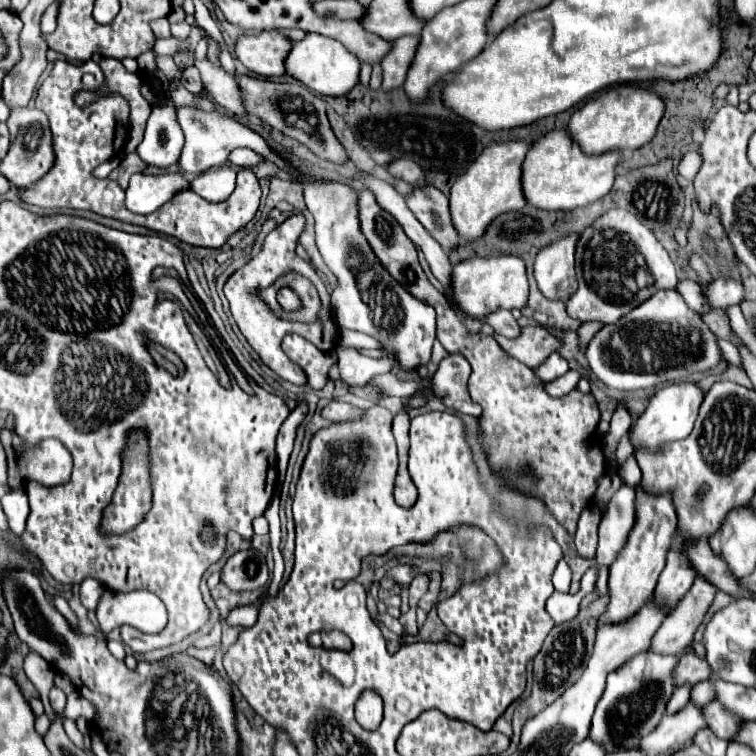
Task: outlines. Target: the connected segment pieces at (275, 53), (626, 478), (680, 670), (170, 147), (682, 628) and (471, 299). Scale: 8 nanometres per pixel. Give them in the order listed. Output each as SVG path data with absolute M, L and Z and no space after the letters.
M260 32L256 36L240 36L236 42L236 58L260 76L286 74L284 62L292 40L280 32Z
M630 456L630 458L620 466L618 476L620 476L620 480L622 480L624 484L634 484L634 486L640 484L640 476L642 476L642 474L640 474L640 468L638 468L634 456Z
M688 650L682 654L680 662L678 662L678 668L676 668L676 680L678 680L678 686L684 684L684 682L692 682L692 684L698 684L702 680L708 680L712 676L712 668L710 664L696 656L694 650Z
M162 98L152 102L152 112L146 124L146 134L138 146L138 154L146 164L170 168L178 164L184 136L176 120L176 106L172 100Z
M696 576L692 588L668 614L656 636L652 638L650 650L660 654L682 654L692 642L692 636L704 620L708 608L714 602L718 588L714 588L702 576Z
M472 256L470 260L462 260L454 266L454 286L452 296L454 304L472 318L484 320L488 312L498 308L514 310L522 308L528 300L528 278L526 278L526 264L518 256L496 256L496 258L480 258Z

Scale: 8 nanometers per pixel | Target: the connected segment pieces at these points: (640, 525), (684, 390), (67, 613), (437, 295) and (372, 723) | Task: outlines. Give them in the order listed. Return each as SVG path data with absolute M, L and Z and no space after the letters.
M640 486L636 488L636 522L626 538L626 544L618 552L614 564L610 566L610 604L600 624L616 624L634 616L654 594L660 572L664 570L666 554L670 550L672 538L676 534L676 512L672 504L672 496L668 492L652 496Z
M680 382L680 384L670 384L670 386L656 390L656 394L650 398L646 410L640 414L636 426L630 430L634 448L646 446L648 450L656 452L666 442L686 438L692 432L692 426L698 416L698 408L700 408L702 400L704 400L704 390L696 382Z
M54 596L54 606L58 608L58 612L76 628L76 616L74 616L74 612L70 610L70 606L68 606L68 602L64 600L64 598L60 598L60 596Z
M360 190L358 208L362 232L382 266L404 288L408 288L412 296L434 306L438 314L438 340L448 352L462 352L470 362L474 370L472 400L484 408L480 428L490 464L522 492L542 498L552 516L570 534L576 532L582 508L592 504L598 478L606 474L606 456L602 456L602 442L596 438L596 426L600 422L596 398L592 394L582 394L580 390L568 392L560 398L550 396L544 390L544 382L530 368L508 358L492 336L482 332L470 334L448 298L426 278L416 248L404 234L402 226L390 216L390 212L378 206L370 190Z
M374 690L362 692L356 702L356 722L366 730L376 730L382 722L382 698Z

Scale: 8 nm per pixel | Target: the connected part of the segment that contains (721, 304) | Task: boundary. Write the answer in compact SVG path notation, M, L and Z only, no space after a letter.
M718 278L710 284L704 296L712 308L728 308L732 304L742 304L744 284L732 278Z

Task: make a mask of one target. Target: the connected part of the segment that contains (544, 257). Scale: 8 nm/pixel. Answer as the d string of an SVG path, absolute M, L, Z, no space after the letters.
M576 232L566 234L536 254L534 278L538 290L548 300L566 302L578 288L578 280L574 272L574 252L578 238L580 236Z

